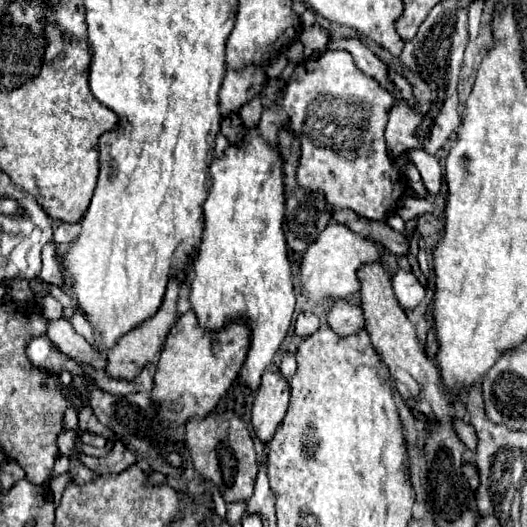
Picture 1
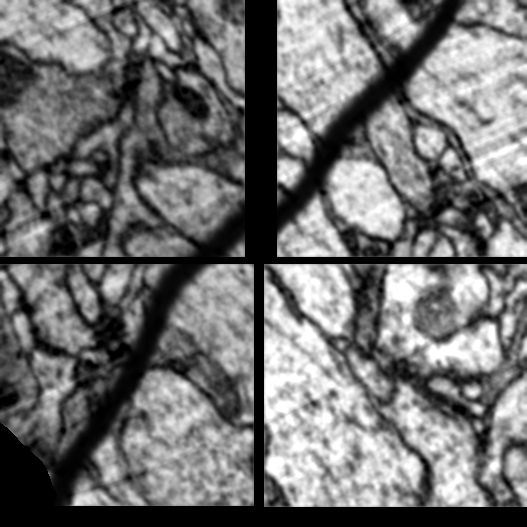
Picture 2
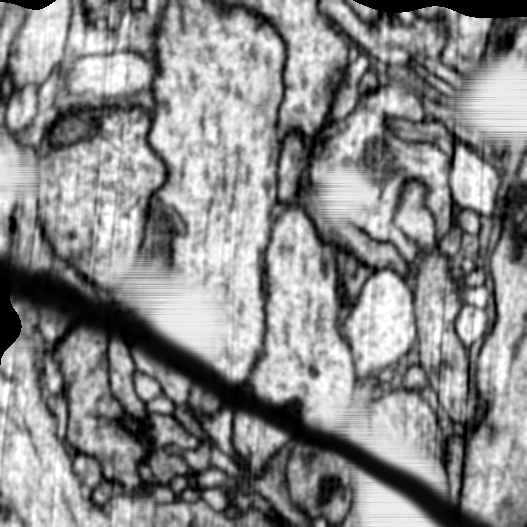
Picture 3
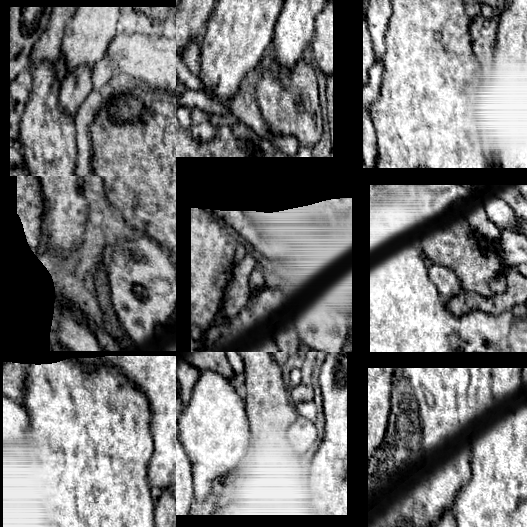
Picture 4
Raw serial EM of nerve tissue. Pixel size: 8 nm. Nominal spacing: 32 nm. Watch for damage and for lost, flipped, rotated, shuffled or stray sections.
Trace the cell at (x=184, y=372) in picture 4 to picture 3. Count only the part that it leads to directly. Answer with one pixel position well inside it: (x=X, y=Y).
(x=354, y=276)

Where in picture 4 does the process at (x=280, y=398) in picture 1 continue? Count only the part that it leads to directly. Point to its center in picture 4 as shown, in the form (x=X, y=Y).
(x=328, y=41)

